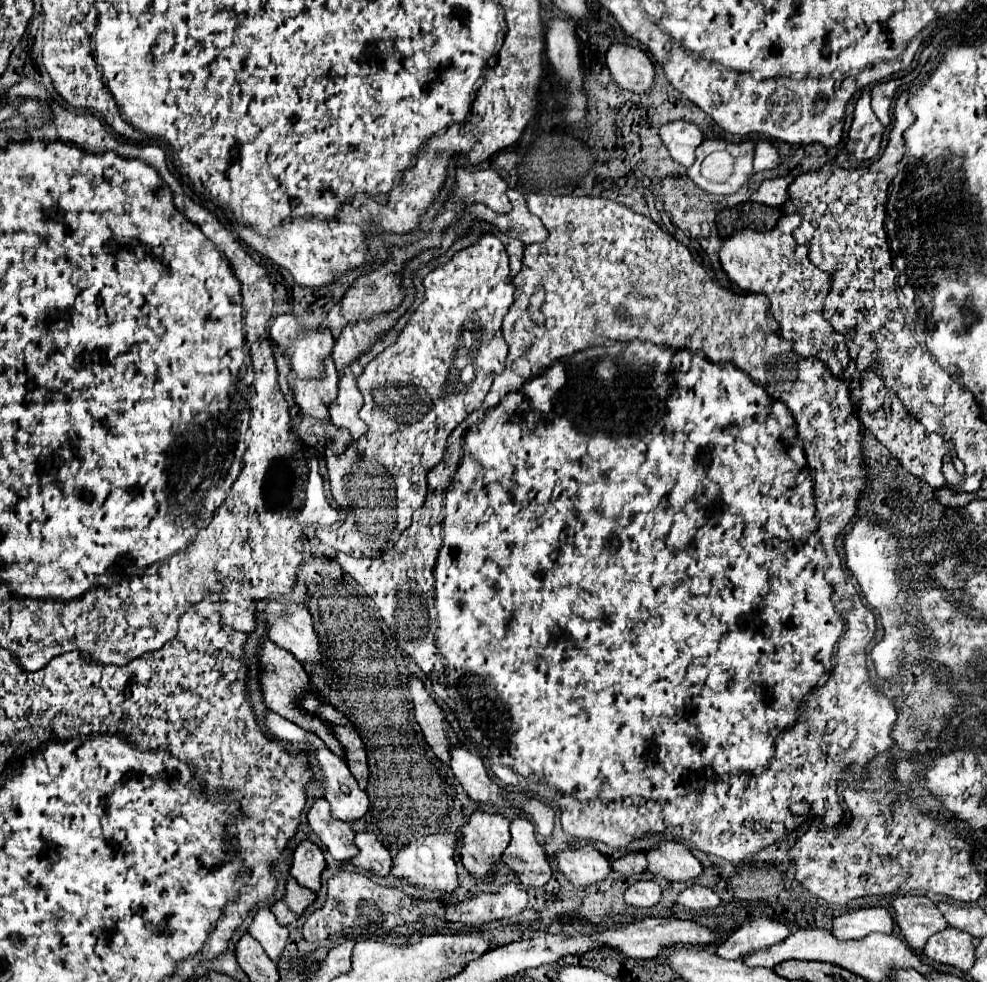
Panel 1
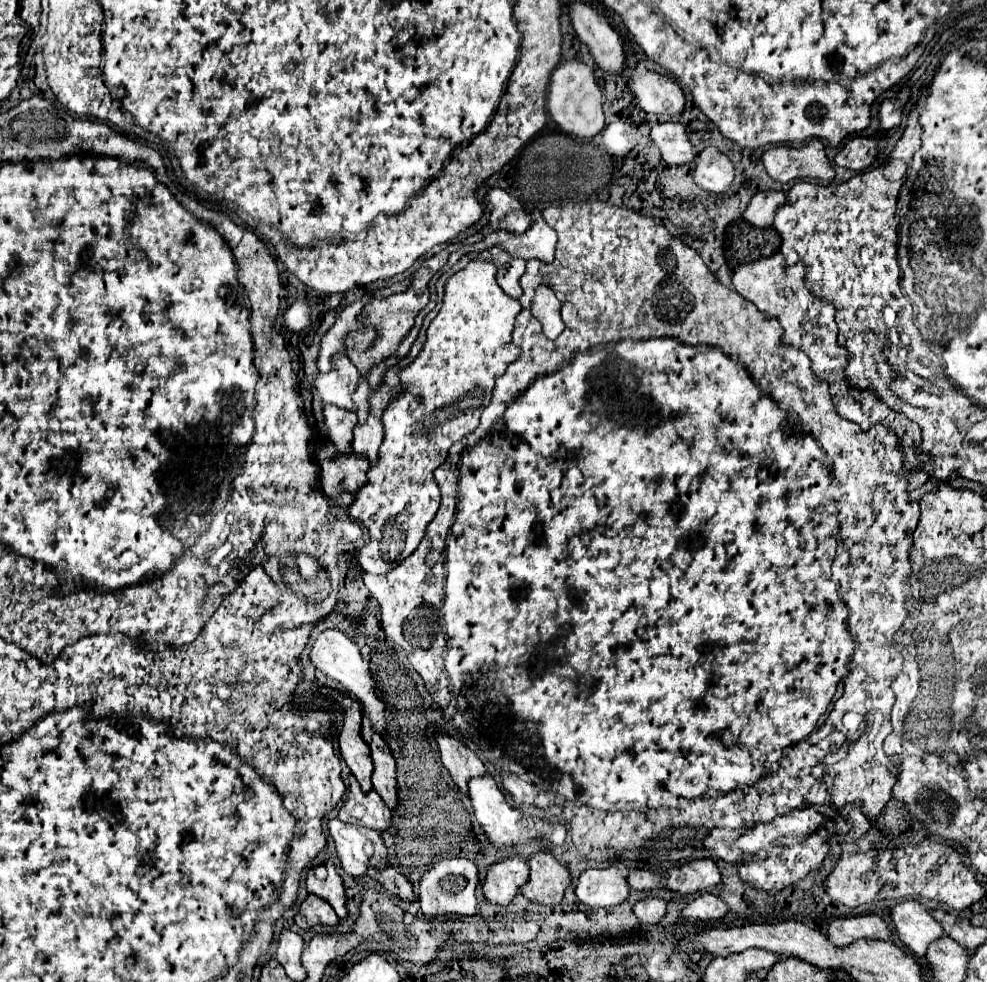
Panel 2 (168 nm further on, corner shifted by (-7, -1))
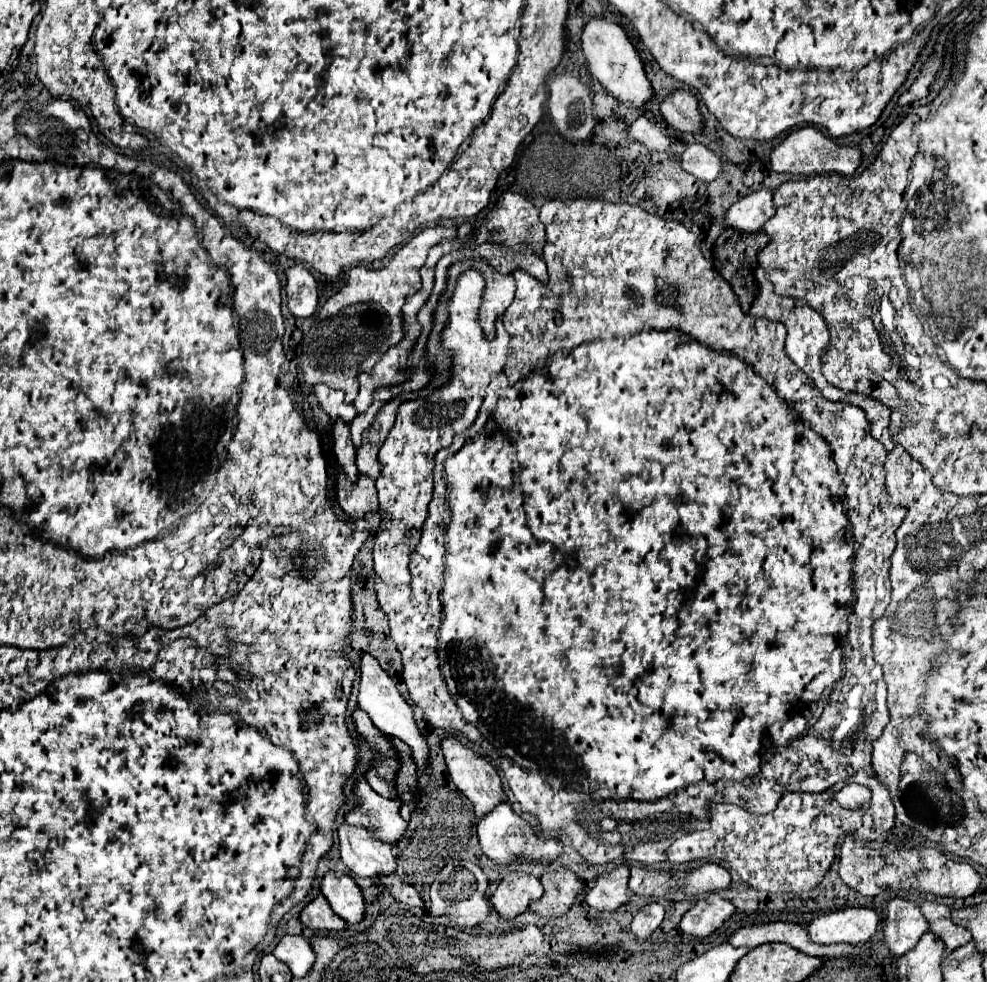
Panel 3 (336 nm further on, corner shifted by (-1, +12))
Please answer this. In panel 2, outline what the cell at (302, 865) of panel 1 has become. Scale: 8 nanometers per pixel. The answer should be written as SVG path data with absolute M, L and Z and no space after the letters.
M326 863L326 869L328 869L326 879L318 879L314 869L310 869L308 879L306 879L306 887L312 895L318 895L324 901L328 901L340 919L346 919L348 917L348 909L346 909L348 897L346 897L346 889L342 885L342 877L338 875L338 871L332 863Z

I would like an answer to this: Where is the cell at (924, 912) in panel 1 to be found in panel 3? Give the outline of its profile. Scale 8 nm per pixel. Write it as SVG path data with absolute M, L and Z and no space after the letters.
M900 896L888 902L884 942L894 956L912 950L924 932L928 932L926 918L922 918L922 912L914 902Z

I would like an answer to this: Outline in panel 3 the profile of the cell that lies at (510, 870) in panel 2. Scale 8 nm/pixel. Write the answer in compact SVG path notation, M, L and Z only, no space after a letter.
M512 870L498 882L490 902L504 918L512 918L524 912L530 900L538 900L542 892L542 884L536 876Z

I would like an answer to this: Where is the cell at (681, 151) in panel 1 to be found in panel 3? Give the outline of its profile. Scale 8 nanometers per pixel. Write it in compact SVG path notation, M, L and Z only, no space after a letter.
M640 116L636 122L630 124L628 134L630 140L642 142L648 150L668 150L670 148L670 136L666 134L666 128L660 126L658 122L648 120L646 116Z

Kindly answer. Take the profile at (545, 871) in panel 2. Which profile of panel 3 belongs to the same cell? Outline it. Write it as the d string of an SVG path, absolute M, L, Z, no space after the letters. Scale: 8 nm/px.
M560 866L558 870L546 870L540 876L540 882L544 886L544 894L538 902L532 902L530 906L542 916L566 914L568 908L574 904L576 894L582 888L582 882L578 880L578 876L564 866Z

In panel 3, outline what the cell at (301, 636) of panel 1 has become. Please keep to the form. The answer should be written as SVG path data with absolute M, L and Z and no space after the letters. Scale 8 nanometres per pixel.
M366 652L360 654L360 692L358 692L358 706L370 716L372 724L388 734L388 736L394 736L402 742L406 742L410 748L412 748L412 758L414 762L418 764L418 768L424 768L426 762L428 762L428 744L426 740L422 738L420 730L416 728L416 722L414 722L414 716L412 716L412 708L410 704L404 702L404 698L400 696L400 692L396 690L392 678L380 668L380 664Z

